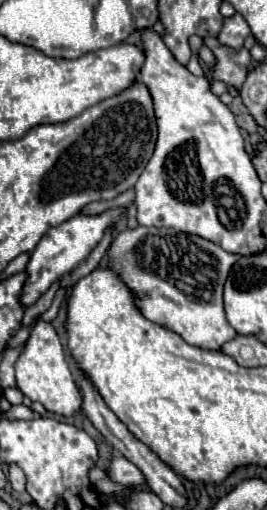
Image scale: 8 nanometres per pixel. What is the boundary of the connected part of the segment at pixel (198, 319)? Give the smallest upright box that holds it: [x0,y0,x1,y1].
[108,227,240,351]

